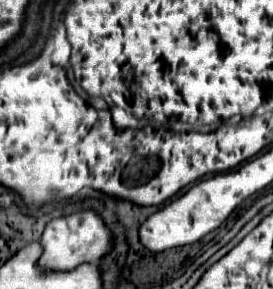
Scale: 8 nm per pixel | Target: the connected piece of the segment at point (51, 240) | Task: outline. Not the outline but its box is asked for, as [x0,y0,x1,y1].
[37,212,111,270]

